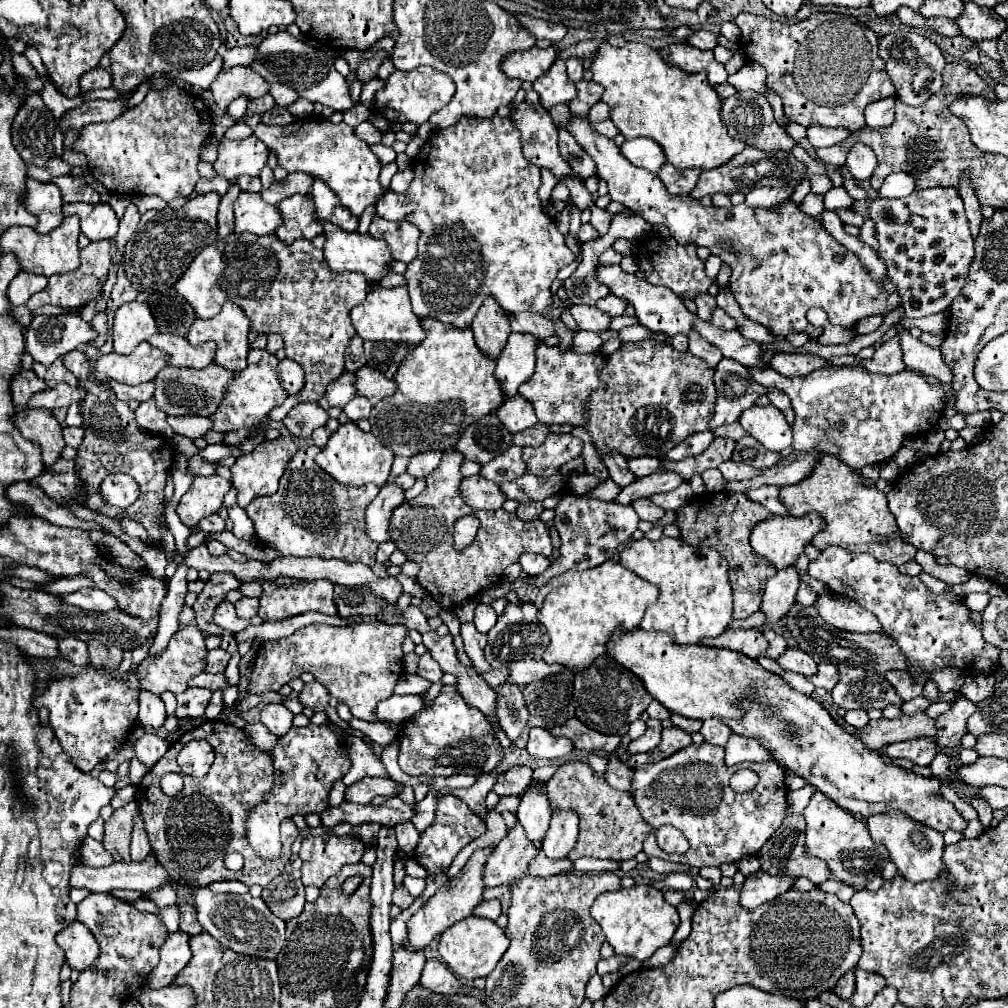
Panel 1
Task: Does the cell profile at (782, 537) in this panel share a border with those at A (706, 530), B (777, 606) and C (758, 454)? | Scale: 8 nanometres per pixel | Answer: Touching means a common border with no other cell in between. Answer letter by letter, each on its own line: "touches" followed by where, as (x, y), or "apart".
A: touches (753, 548)
B: touches (785, 566)
C: apart

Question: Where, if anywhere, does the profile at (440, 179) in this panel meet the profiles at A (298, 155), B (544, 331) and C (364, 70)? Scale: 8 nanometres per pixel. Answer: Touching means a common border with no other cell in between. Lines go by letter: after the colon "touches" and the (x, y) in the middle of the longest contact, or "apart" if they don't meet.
A: touches (380, 197)
B: touches (528, 312)
C: apart

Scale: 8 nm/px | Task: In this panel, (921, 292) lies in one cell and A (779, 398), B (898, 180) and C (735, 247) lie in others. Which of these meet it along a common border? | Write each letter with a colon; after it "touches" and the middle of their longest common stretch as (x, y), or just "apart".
A: apart
B: touches (897, 197)
C: touches (895, 291)

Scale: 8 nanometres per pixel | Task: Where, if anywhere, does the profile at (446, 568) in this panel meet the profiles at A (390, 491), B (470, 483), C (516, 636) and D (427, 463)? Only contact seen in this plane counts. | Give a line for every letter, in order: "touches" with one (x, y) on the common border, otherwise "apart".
A: touches (391, 513)
B: touches (469, 505)
C: apart
D: touches (437, 464)

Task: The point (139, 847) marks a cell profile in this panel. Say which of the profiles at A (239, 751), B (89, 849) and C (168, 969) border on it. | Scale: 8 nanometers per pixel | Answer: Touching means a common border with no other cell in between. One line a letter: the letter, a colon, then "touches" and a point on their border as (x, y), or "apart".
A: touches (146, 832)
B: apart
C: apart

